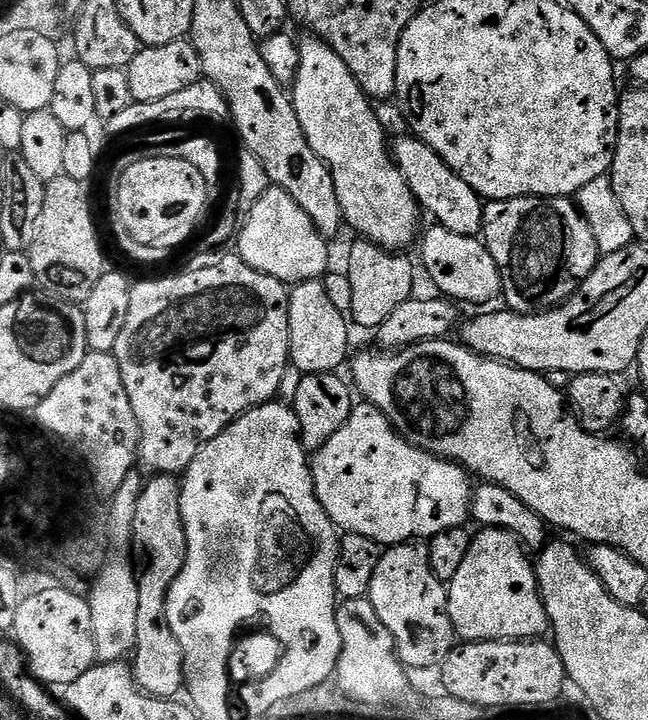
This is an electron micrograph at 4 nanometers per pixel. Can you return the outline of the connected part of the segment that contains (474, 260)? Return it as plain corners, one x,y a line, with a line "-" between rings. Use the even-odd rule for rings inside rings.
432,226
432,229
419,241
420,244
420,260
424,263
424,272
432,279
432,284
437,288
441,297
447,298
453,302
464,304
484,304
480,306
488,306
491,300
499,301
504,290
504,279
498,270
498,262
494,262
494,258
490,254
490,250
484,245
483,239
475,236
463,236
462,234
454,234
450,230
439,226

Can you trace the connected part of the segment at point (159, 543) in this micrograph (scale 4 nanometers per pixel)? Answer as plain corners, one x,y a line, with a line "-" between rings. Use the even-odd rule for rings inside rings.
153,475
145,483
138,498
138,506
135,507
133,522
132,549
134,558
140,563
138,568
137,590
138,590
138,612
135,623
137,634
134,651
134,675
136,685
150,696
162,696
165,698
176,698
181,695
185,687
184,682
184,655
182,646
178,646
178,638
174,630
170,630
170,618
166,618
165,598
168,596
170,577
174,576
183,564
184,553
184,527
180,521
180,485
181,481
176,476

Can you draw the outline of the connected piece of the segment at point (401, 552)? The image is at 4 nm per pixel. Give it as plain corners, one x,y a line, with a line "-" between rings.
423,543
391,545
374,570
367,599
372,601
386,630
390,630
396,643
396,657
405,668
435,669
452,653
454,633
448,613
448,590
445,581
438,579
428,565
428,550

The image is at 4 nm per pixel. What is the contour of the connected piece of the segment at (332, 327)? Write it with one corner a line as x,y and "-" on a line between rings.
323,279
303,280
288,293
290,302
290,354
291,367
297,373
313,376
323,372
336,372
349,359
348,324
345,313
336,309
326,295

